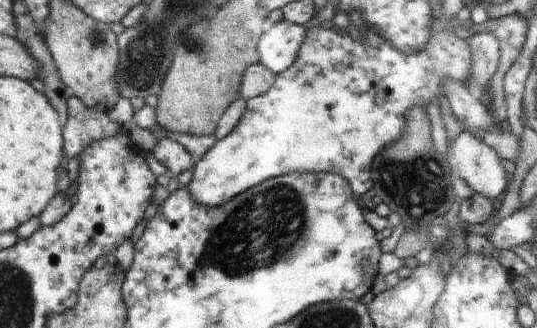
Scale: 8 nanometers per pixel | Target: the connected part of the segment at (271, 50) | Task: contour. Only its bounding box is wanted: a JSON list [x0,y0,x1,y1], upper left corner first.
[257,20,306,77]

